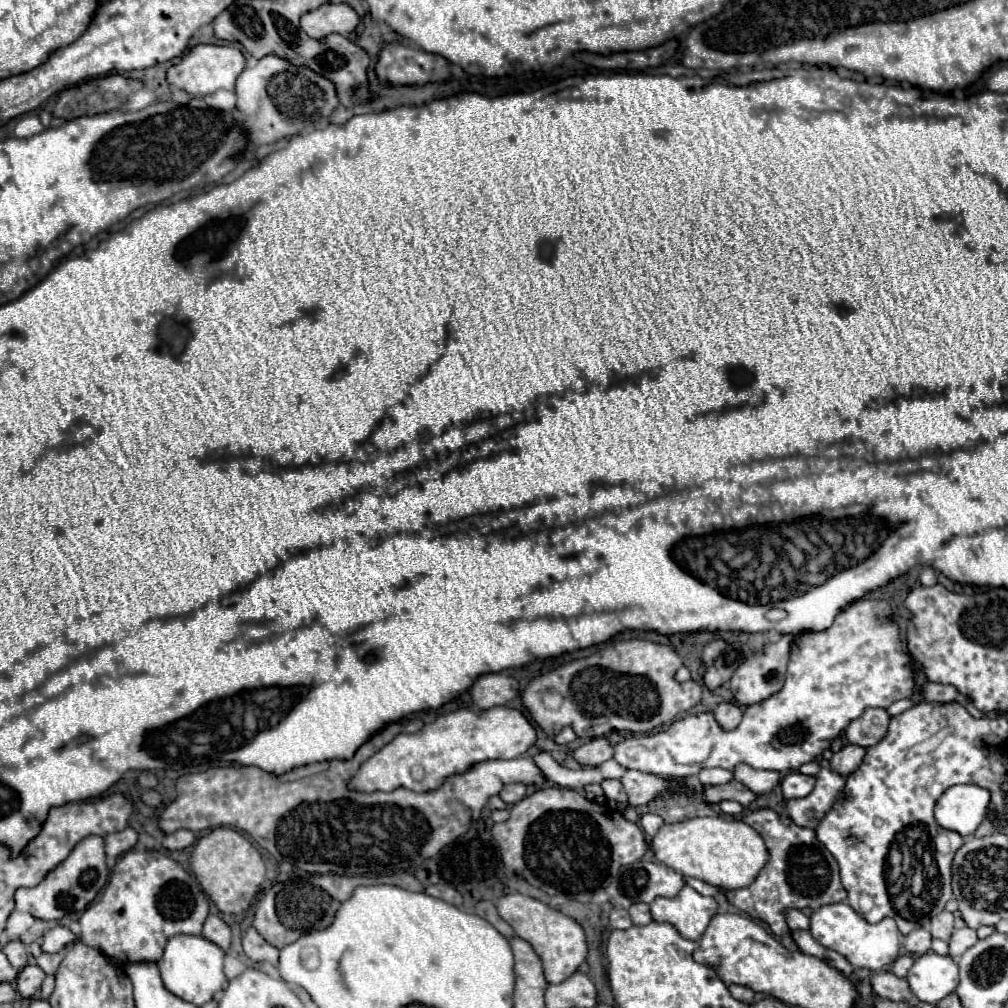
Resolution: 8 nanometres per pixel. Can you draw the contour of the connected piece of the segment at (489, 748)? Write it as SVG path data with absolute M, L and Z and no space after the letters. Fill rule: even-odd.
M495 706L491 710L471 712L457 710L439 716L433 724L423 726L417 734L397 734L393 742L373 754L359 772L347 782L349 790L359 792L391 792L395 788L409 788L413 792L437 790L441 780L451 774L463 774L473 764L487 760L511 760L525 754L535 744L535 728L513 708Z

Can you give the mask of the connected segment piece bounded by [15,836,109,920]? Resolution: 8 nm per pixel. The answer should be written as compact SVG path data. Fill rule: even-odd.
M87 836L83 838L55 870L47 874L47 878L33 888L19 888L15 892L15 908L33 914L41 920L59 920L67 914L85 910L93 898L107 884L109 868L105 862L105 840L103 836Z

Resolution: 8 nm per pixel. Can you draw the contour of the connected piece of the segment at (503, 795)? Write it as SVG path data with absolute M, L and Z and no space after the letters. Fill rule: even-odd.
M507 784L501 792L499 792L499 798L507 804L515 804L519 800L523 800L527 794L527 786L523 784Z

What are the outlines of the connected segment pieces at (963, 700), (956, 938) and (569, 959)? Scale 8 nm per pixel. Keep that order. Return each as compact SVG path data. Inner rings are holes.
M927 682L923 686L923 696L927 702L937 702L937 704L959 702L959 704L967 706L971 702L971 698L961 694L955 686L943 686L943 684L933 684L933 682Z
M959 928L953 932L951 940L949 940L949 956L951 958L959 958L967 948L971 948L977 942L977 934L971 928Z
M515 892L515 894L505 894L497 900L497 912L515 930L515 934L519 938L527 940L533 946L533 950L537 952L539 958L543 954L543 972L545 972L545 980L549 984L559 984L559 982L567 980L579 968L579 964L585 960L587 942L585 942L583 928L573 918L561 914L559 910L555 910L535 898Z

